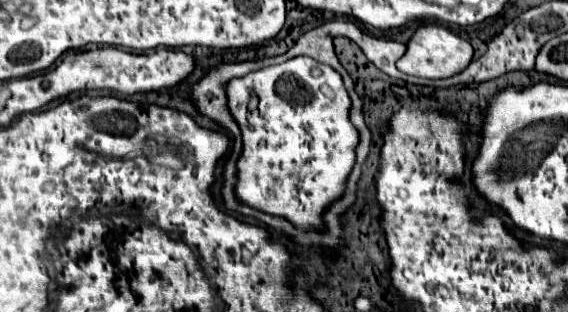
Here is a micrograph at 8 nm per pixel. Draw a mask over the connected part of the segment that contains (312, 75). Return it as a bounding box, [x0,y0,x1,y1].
[226,57,358,231]

